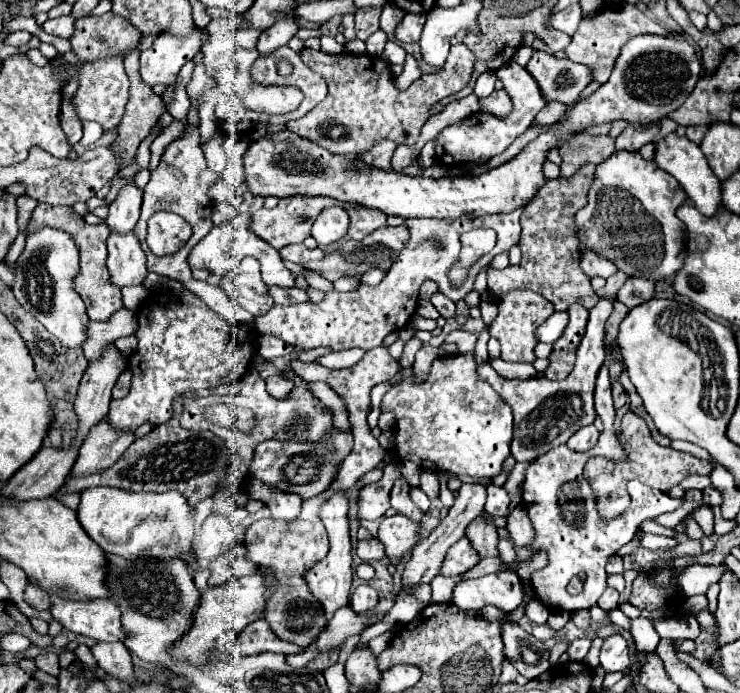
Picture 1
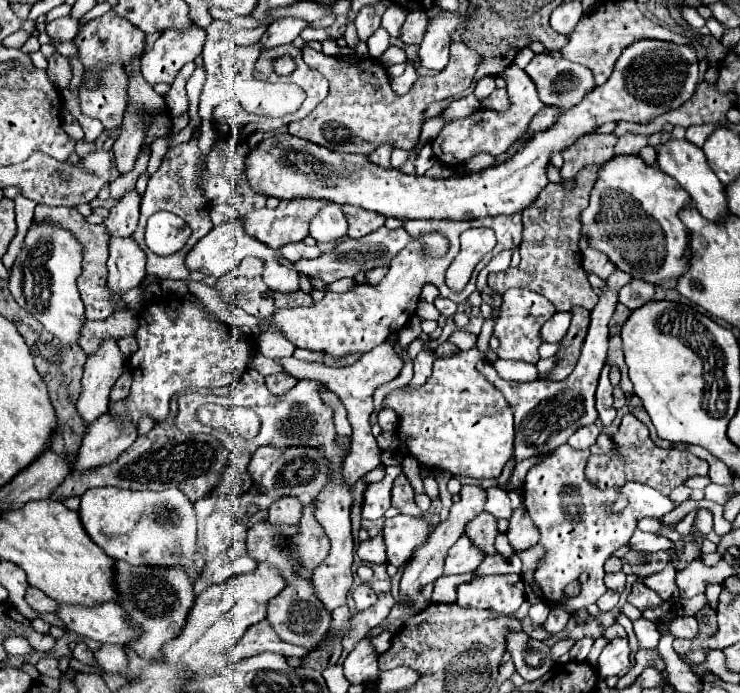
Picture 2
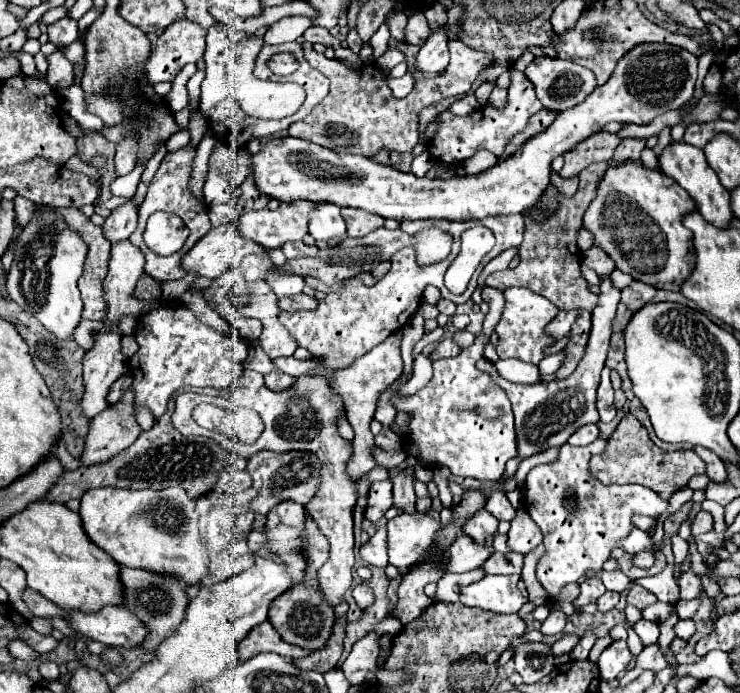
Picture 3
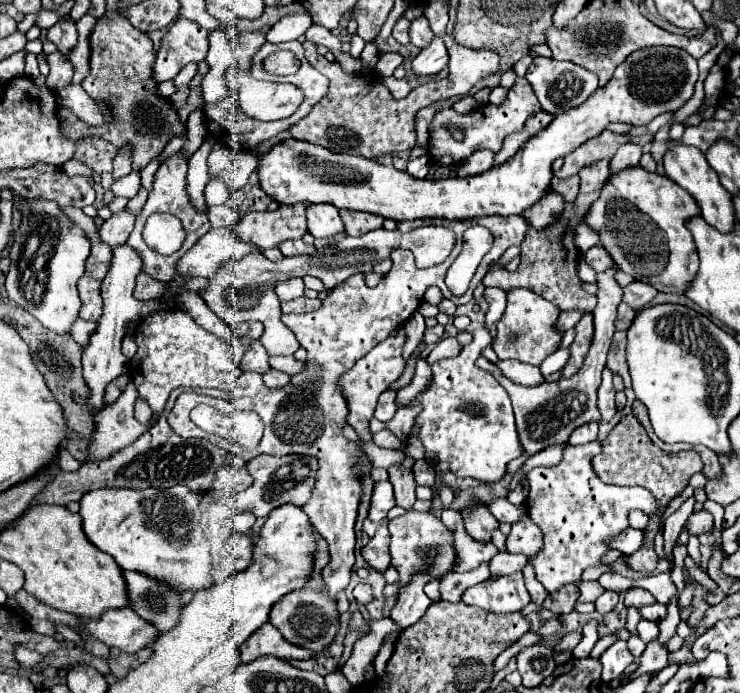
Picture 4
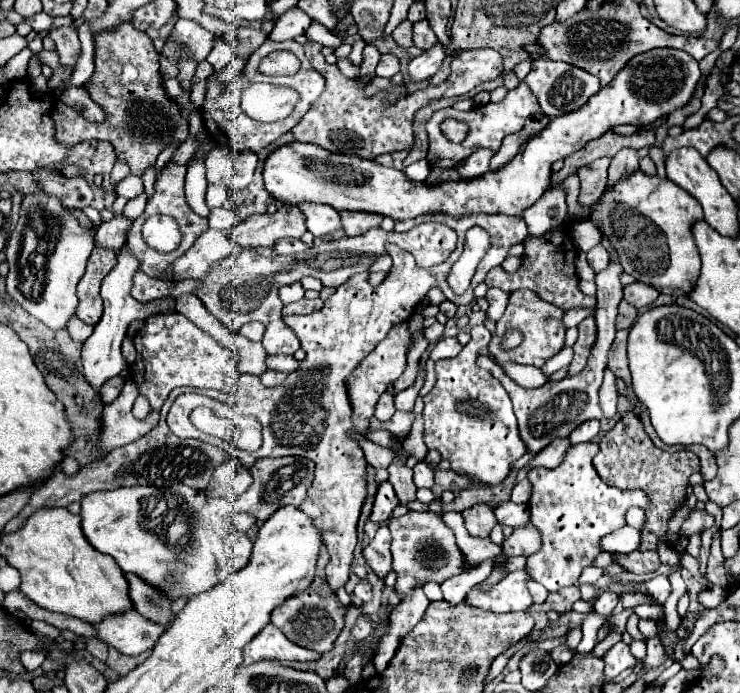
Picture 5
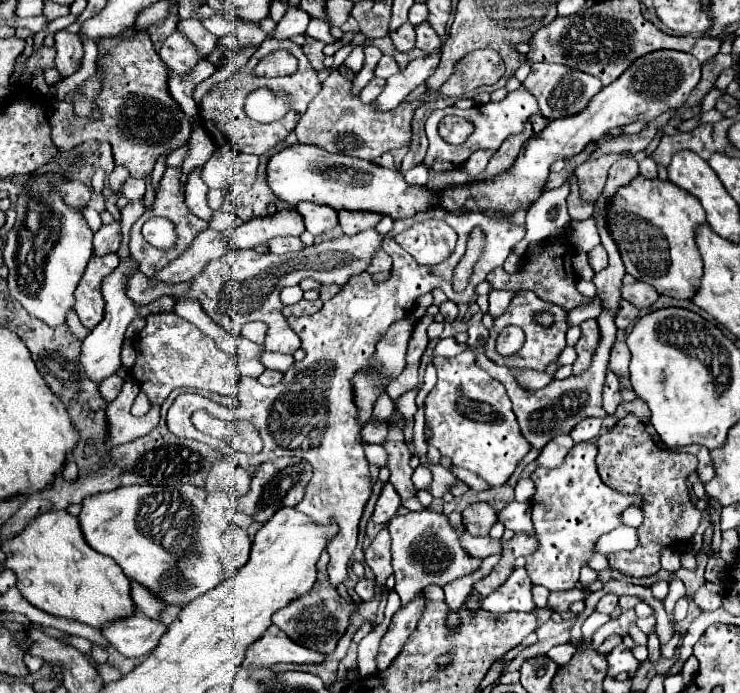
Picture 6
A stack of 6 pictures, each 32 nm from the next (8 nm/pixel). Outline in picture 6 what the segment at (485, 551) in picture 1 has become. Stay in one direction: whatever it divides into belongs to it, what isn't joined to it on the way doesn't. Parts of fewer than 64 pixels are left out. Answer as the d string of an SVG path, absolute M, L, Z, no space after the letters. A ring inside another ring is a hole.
M486 502L470 504L462 512L462 522L464 522L466 530L470 534L474 534L474 536L486 536L496 520L498 520L496 510L490 504L486 504Z

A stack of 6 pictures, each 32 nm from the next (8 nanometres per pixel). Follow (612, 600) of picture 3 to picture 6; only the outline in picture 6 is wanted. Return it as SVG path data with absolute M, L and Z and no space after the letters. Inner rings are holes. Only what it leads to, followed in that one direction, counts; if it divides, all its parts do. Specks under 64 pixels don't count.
M606 594L606 596L598 602L596 610L602 612L602 614L612 614L616 606L618 606L618 596L614 596L614 594Z

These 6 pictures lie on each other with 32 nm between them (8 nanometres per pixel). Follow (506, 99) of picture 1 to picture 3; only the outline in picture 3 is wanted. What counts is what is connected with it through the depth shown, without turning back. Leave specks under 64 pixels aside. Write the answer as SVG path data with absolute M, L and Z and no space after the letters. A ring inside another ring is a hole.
M494 88L492 94L490 94L490 100L488 100L488 106L494 106L494 108L502 108L506 104L506 90L504 88Z

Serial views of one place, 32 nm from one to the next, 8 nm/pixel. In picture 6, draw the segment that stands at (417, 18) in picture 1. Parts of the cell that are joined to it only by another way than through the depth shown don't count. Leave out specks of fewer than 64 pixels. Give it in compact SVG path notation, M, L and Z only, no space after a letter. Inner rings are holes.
M428 22L416 28L416 48L424 50L426 54L438 52L442 48L442 38L436 34L436 30Z

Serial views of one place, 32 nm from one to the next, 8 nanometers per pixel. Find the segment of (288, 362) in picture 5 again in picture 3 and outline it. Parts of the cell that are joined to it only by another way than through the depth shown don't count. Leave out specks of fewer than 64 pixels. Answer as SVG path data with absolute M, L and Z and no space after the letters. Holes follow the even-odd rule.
M290 356L290 358L274 358L272 362L274 362L274 366L278 370L282 370L282 372L286 372L290 376L300 376L304 372L316 372L318 370L318 364L308 362L308 360L296 360L294 356Z

